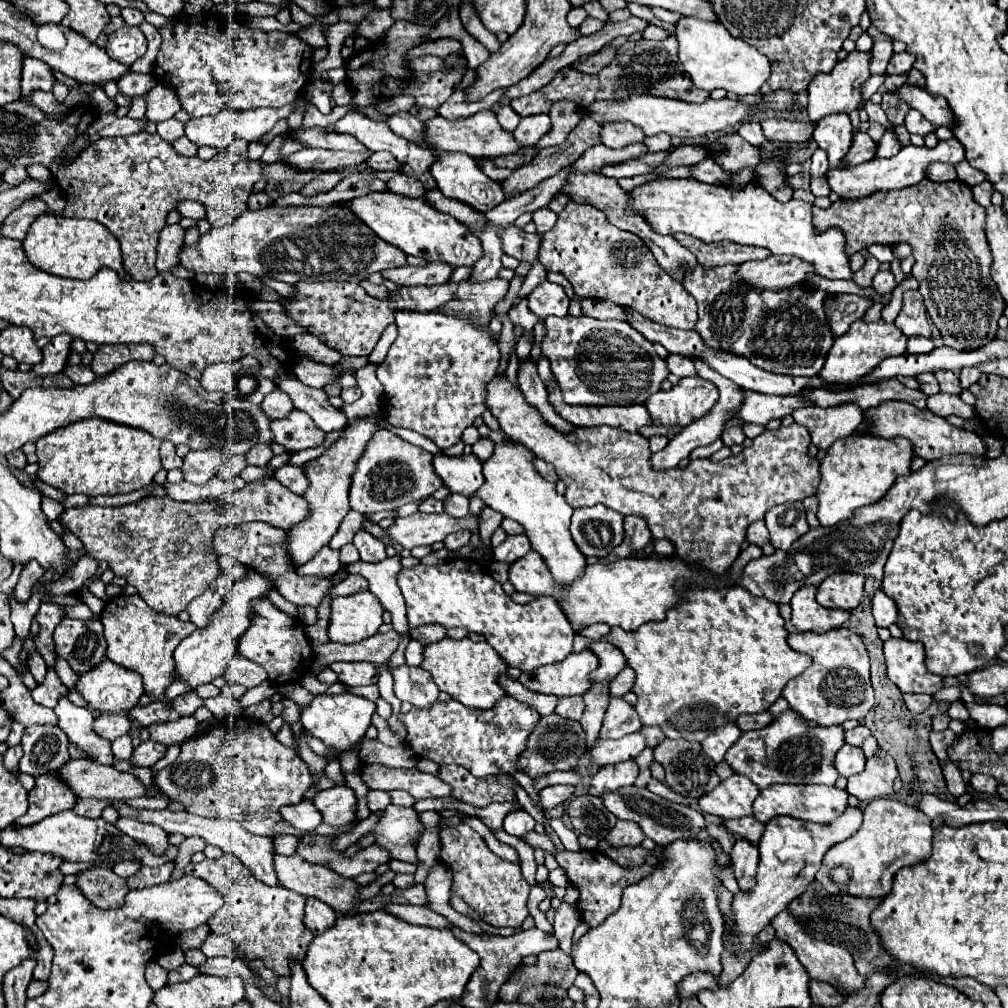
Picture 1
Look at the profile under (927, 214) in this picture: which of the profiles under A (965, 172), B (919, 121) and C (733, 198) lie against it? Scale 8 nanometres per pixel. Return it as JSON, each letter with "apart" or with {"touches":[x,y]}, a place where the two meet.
{"A":{"touches":[964,182]},"B":"apart","C":{"touches":[829,228]}}

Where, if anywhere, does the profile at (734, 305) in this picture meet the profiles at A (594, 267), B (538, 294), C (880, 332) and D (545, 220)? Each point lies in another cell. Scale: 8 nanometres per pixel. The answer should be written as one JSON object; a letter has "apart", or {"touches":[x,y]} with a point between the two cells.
{"A":{"touches":[695,301]},"B":"apart","C":{"touches":[826,357]},"D":"apart"}

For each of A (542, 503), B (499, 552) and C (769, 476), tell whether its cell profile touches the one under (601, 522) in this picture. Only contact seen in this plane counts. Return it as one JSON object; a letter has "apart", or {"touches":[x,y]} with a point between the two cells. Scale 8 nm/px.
{"A":{"touches":[572,537]},"B":"apart","C":{"touches":[604,506]}}

